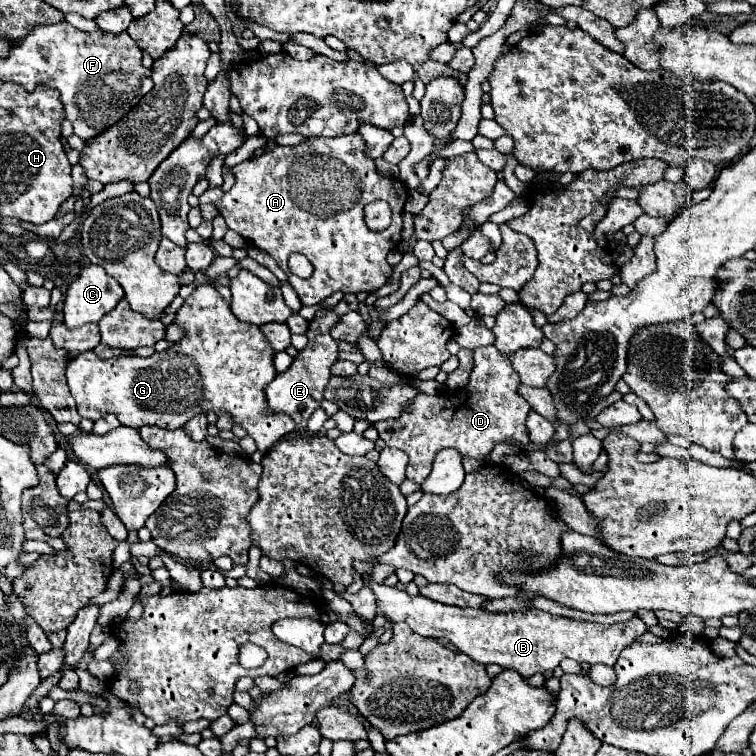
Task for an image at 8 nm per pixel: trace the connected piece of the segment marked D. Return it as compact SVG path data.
M485 346L473 352L473 370L465 388L433 396L417 394L399 418L375 422L373 426L387 446L395 446L409 456L407 478L421 484L441 448L457 448L463 458L483 460L497 444L509 442L521 452L521 446L531 442L525 426L531 406L517 394L517 384L519 376L511 370L509 358L499 354L495 346Z

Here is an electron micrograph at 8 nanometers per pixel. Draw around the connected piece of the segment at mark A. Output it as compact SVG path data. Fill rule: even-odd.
M359 134L337 136L337 138L313 138L307 144L299 146L277 146L271 152L265 152L257 158L249 158L235 166L237 182L235 186L223 194L223 198L215 204L219 214L225 218L227 226L251 240L259 250L267 252L279 268L289 276L289 284L297 292L303 306L313 306L333 292L373 292L381 288L391 274L391 266L387 264L387 254L397 248L401 240L401 212L407 200L407 188L397 178L385 178L377 172L375 162L365 154L365 144ZM373 200L389 202L393 210L393 222L389 228L381 232L373 232L367 228L363 218L363 206ZM291 252L301 252L309 258L315 272L311 278L303 280L289 272L287 258Z

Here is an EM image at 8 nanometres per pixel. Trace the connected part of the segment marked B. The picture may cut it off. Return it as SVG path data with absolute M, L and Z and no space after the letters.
M371 584L373 592L377 596L379 614L385 614L389 620L393 622L405 622L409 624L409 628L425 638L447 638L451 640L463 654L467 654L471 660L487 666L487 664L499 664L503 668L515 670L519 672L523 678L529 678L533 674L541 674L547 670L553 670L561 664L561 660L565 658L573 658L579 664L581 662L589 662L589 664L607 664L613 666L619 658L619 652L627 646L633 644L641 634L645 634L649 628L639 620L639 618L631 618L627 622L619 622L619 624L597 624L597 622L581 622L581 620L573 620L573 618L563 618L563 616L553 616L549 612L543 610L535 610L529 608L525 612L487 612L483 608L457 608L457 606L447 606L435 600L429 600L425 596L415 596L411 598L407 592L401 592L397 588L389 588L385 584Z

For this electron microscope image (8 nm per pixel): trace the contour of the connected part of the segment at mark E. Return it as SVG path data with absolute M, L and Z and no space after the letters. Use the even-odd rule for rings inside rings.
M325 314L321 318L313 318L307 330L307 338L309 344L297 354L297 358L293 360L293 364L289 366L289 370L281 372L275 376L275 380L271 384L265 386L265 400L267 400L267 410L277 414L283 412L287 416L293 418L295 422L295 430L297 432L305 432L307 428L307 420L311 418L311 414L321 408L323 402L323 390L331 378L331 364L337 360L337 344L329 334L329 328L339 320L337 314Z

